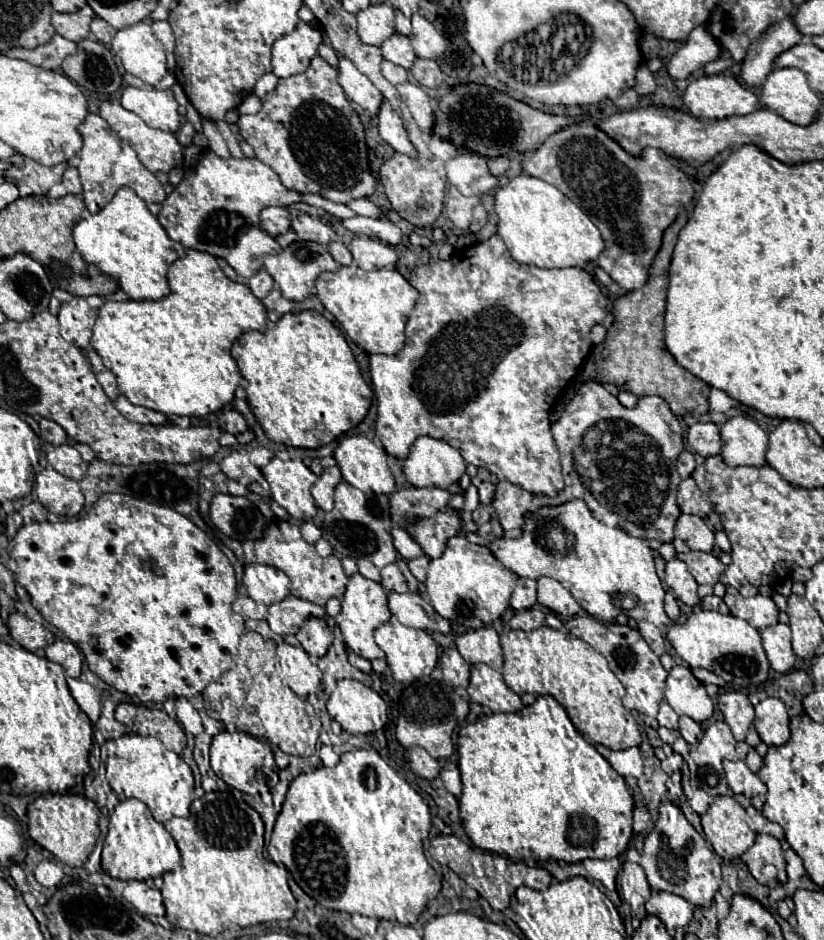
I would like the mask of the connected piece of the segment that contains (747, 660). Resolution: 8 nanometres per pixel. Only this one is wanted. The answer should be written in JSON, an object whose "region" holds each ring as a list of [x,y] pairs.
{"region":[[[713,610],[693,612],[683,624],[675,624],[667,630],[667,640],[691,668],[705,668],[715,672],[725,682],[735,686],[761,686],[769,676],[771,664],[767,662],[759,630],[731,614],[721,616]]]}

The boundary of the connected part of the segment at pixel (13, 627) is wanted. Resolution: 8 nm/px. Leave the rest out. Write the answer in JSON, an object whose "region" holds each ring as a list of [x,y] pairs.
{"region":[[[19,612],[9,616],[7,626],[9,626],[11,638],[31,652],[41,652],[43,648],[47,648],[55,640],[53,632],[47,630],[41,622],[35,622]]]}

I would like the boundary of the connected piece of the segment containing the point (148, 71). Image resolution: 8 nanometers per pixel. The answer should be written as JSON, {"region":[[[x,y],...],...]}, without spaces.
{"region":[[[147,20],[123,28],[111,40],[113,52],[121,58],[123,68],[147,84],[155,86],[167,74],[163,44],[153,36]]]}

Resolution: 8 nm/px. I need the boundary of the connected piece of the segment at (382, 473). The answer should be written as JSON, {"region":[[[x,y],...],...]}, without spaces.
{"region":[[[357,434],[342,437],[333,456],[341,468],[343,480],[365,494],[391,494],[395,490],[387,452],[369,438]]]}

